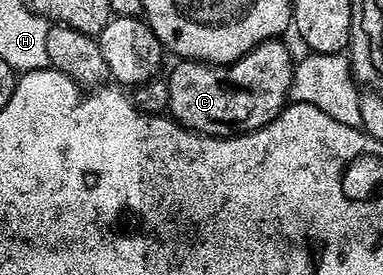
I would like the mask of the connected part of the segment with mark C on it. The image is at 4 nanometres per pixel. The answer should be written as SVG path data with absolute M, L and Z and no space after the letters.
M271 39L268 41L261 41L259 45L251 53L245 53L239 61L233 61L231 65L225 67L215 67L209 63L203 63L201 61L191 61L189 59L179 60L178 66L171 71L170 77L165 78L166 86L168 87L168 95L166 96L166 108L169 116L173 120L177 121L179 125L183 125L184 128L190 130L191 133L197 133L199 135L205 135L207 137L229 137L231 135L237 135L239 133L253 133L255 129L263 129L268 122L272 119L276 119L279 113L286 108L288 104L288 98L290 96L290 80L294 74L295 62L290 61L290 53L281 45L281 40Z

